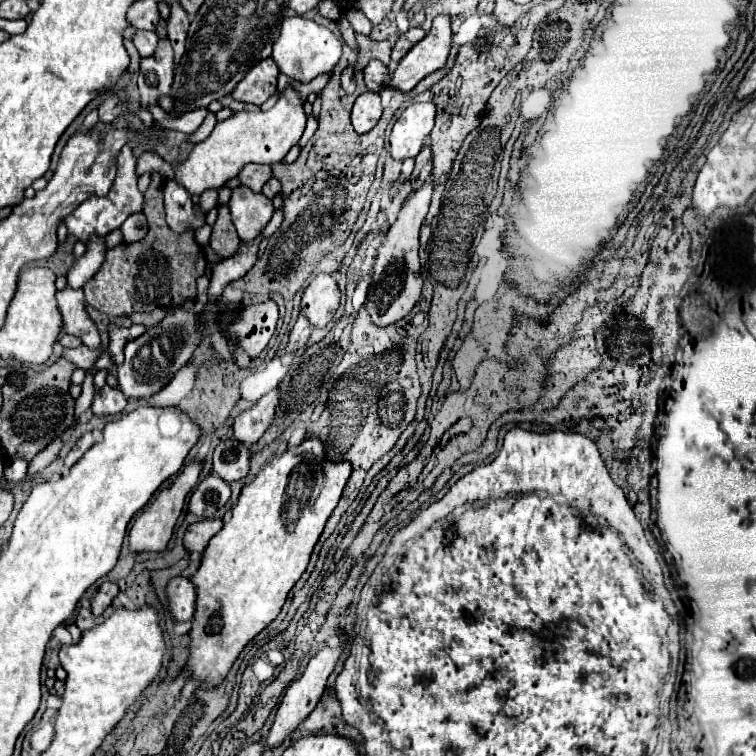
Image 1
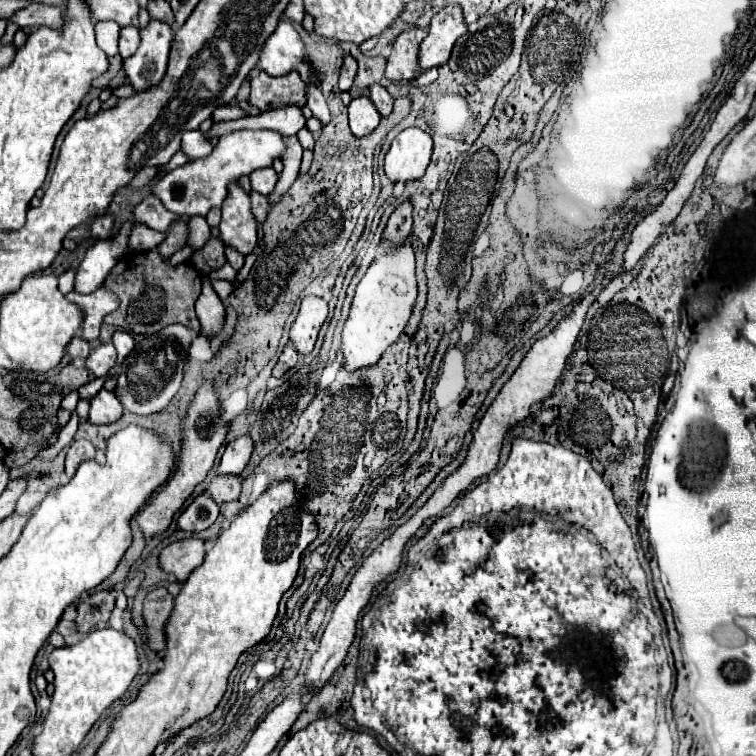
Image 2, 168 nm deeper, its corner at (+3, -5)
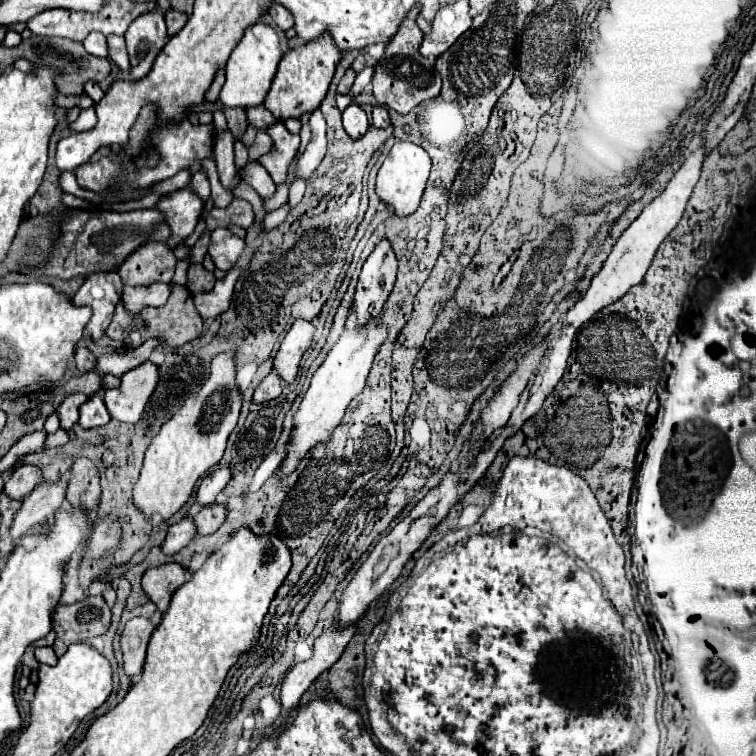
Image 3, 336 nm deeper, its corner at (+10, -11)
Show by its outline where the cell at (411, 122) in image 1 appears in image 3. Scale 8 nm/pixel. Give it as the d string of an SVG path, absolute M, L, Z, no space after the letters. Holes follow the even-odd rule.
M394 143L392 151L388 153L386 161L382 163L378 177L376 177L376 193L384 203L390 203L394 207L396 215L410 215L416 211L424 185L428 181L430 173L430 157L426 151L422 151L420 145L414 143Z

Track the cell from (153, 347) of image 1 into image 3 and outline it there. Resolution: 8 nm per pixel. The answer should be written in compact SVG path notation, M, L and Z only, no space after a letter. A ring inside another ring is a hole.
M144 361L142 365L126 371L120 379L120 387L104 393L104 403L110 415L124 423L138 423L154 389L158 387L158 375L160 367L152 361Z

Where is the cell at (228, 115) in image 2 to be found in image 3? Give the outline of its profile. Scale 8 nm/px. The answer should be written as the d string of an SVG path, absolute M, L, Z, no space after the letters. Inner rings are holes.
M270 123L268 127L268 135L272 137L274 141L274 147L270 153L262 155L258 159L260 165L264 165L264 169L270 173L272 181L276 185L284 183L286 181L286 171L288 171L288 165L292 161L292 157L296 155L298 151L298 145L300 145L300 135L294 135L290 133L284 123Z

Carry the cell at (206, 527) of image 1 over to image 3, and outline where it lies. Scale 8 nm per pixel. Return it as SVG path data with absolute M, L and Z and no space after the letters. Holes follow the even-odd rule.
M176 561L164 563L158 567L150 567L142 577L142 587L148 593L150 601L156 603L156 607L164 613L168 609L168 603L172 599L172 593L186 583L188 569Z

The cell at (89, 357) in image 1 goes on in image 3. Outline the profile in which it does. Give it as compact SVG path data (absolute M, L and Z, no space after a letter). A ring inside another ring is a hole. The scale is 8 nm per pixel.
M146 341L138 349L126 349L126 353L116 353L116 351L114 353L104 353L104 355L98 357L94 371L100 377L102 375L108 375L108 373L120 377L128 369L134 369L138 363L144 363L150 357L150 353L152 353L152 349L156 345L160 345L160 343L158 341Z

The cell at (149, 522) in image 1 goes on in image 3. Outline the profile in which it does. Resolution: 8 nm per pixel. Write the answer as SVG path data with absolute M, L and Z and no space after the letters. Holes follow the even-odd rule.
M234 353L216 355L212 359L210 377L200 391L190 395L152 439L146 449L140 477L132 491L134 505L146 519L170 519L190 499L196 481L222 459L226 441L238 423L242 405L234 379Z

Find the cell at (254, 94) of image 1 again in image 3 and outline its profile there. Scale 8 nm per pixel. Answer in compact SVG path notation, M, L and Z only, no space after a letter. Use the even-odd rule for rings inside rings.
M322 35L320 39L310 41L304 47L296 47L296 49L288 51L280 61L274 83L272 83L270 91L266 93L262 105L278 121L300 117L304 113L318 109L318 105L322 103L322 99L328 91L328 85L330 85L330 79L332 79L334 69L338 65L338 59L340 59L340 51L328 35Z

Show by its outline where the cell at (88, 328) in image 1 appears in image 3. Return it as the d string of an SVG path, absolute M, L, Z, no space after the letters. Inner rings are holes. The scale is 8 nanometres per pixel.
M116 271L108 273L92 273L86 277L84 285L72 297L72 303L82 307L88 305L92 309L92 319L88 321L86 329L90 331L92 341L100 339L112 321L114 305L122 297L122 279Z

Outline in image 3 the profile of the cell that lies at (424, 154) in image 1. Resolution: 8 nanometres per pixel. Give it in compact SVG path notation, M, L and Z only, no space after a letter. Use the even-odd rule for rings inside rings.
M382 239L382 243L376 245L376 249L366 259L360 281L354 295L354 311L362 323L366 319L374 319L374 315L380 315L392 287L396 281L396 255L388 239Z

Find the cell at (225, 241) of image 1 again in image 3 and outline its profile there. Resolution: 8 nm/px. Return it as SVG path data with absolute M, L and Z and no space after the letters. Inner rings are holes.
M192 263L192 265L190 265L186 287L188 287L188 291L190 291L192 295L202 293L202 291L210 291L210 289L214 287L214 283L216 283L214 273L210 273L202 263Z

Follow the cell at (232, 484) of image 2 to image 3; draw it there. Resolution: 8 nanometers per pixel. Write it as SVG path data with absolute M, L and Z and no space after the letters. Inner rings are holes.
M212 503L212 505L206 505L198 511L198 515L194 517L194 523L198 527L198 535L208 535L208 533L214 533L226 519L228 515L228 509L224 505L218 505L218 503Z

